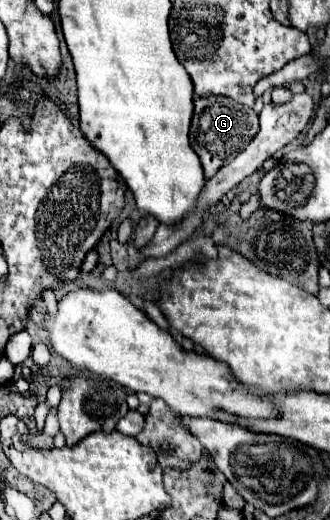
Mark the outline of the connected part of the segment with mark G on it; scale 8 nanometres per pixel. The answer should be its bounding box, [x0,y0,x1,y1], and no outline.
[190,95,258,179]

